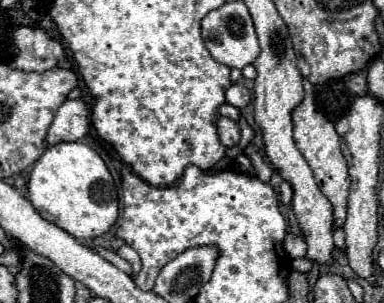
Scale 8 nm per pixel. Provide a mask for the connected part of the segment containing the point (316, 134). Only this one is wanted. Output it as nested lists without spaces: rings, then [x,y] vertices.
[[[303,80],[305,86],[305,98],[303,102],[293,110],[291,118],[293,118],[293,138],[297,148],[301,150],[301,154],[305,156],[307,164],[313,170],[315,182],[319,184],[321,192],[329,198],[329,202],[333,204],[333,216],[335,216],[335,226],[343,226],[345,222],[345,210],[347,210],[347,196],[349,196],[349,174],[347,174],[347,160],[341,152],[341,142],[339,136],[335,132],[333,122],[329,122],[317,108],[315,108],[315,94],[313,94],[313,84],[309,80]]]

